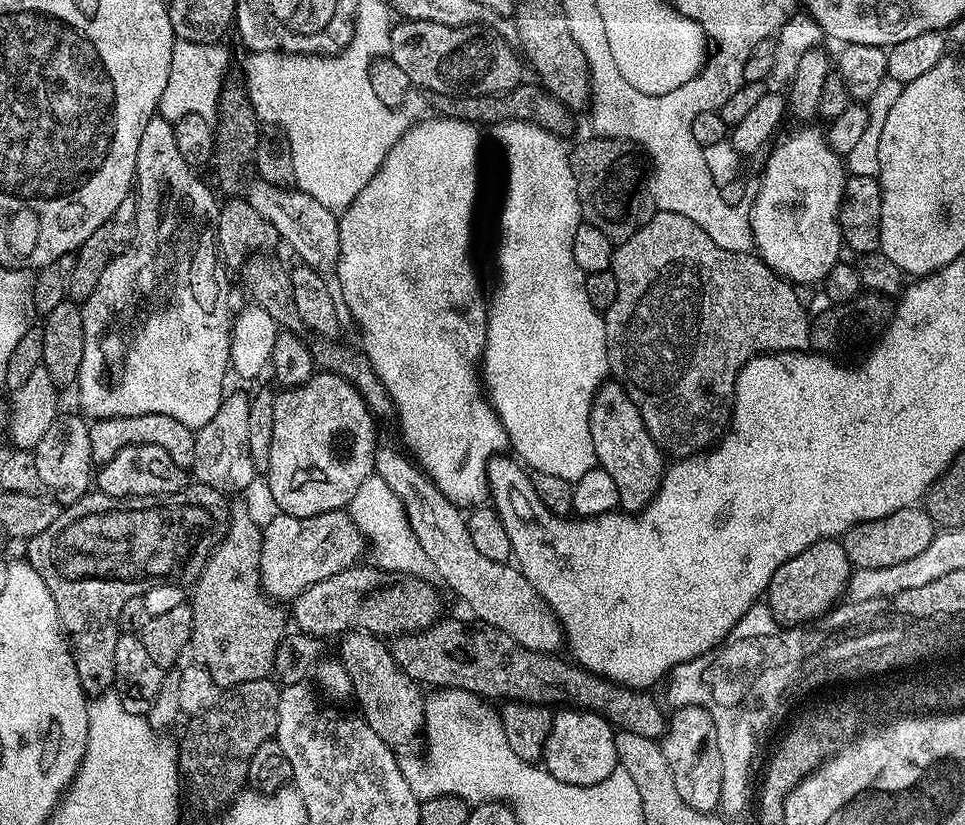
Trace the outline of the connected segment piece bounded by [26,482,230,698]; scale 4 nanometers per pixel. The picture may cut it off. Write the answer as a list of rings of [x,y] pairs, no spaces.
[[[197,482],[168,496],[116,499],[89,492],[78,502],[63,507],[46,530],[27,541],[26,559],[38,570],[54,598],[60,627],[70,641],[80,684],[89,697],[98,697],[113,687],[115,647],[121,634],[117,618],[125,603],[160,584],[195,583],[202,574],[209,556],[228,531],[230,504],[224,500],[227,499],[220,492]]]

